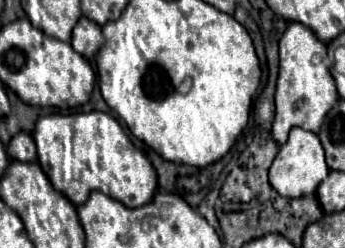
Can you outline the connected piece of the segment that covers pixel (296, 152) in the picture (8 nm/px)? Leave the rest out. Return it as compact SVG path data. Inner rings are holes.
M293 128L289 134L289 140L279 148L277 158L269 168L269 184L281 196L301 198L305 194L313 194L317 186L327 178L327 174L329 174L329 168L325 164L325 152L317 134L307 132L303 128Z

